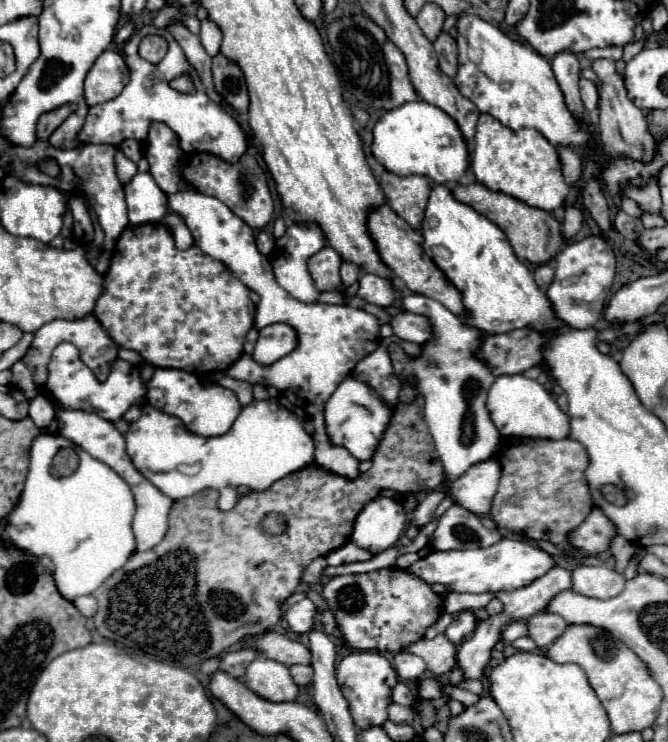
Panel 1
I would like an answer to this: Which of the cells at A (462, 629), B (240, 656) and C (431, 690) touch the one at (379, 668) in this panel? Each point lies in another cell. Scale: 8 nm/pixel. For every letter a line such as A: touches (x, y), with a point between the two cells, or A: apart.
A: apart
B: apart
C: apart

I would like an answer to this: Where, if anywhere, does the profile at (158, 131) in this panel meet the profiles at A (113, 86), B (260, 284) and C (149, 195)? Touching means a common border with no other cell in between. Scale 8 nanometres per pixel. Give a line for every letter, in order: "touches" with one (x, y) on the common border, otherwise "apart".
A: apart
B: touches (179, 191)
C: touches (157, 183)

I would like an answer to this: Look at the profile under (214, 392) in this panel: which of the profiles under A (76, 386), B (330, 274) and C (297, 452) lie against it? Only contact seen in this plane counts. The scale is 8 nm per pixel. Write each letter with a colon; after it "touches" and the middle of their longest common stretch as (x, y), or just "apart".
A: touches (145, 392)
B: apart
C: touches (189, 429)

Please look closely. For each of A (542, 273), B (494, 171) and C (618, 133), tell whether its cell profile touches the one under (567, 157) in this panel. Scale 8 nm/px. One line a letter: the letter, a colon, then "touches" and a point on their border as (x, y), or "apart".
A: apart
B: touches (561, 166)
C: apart

